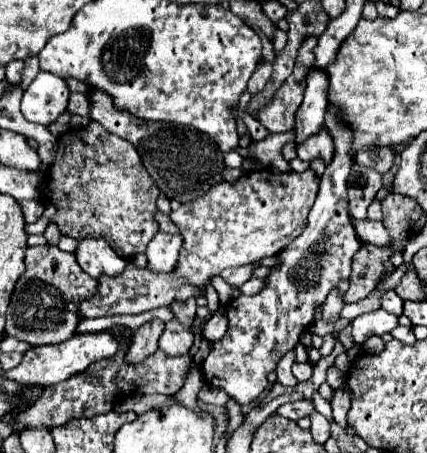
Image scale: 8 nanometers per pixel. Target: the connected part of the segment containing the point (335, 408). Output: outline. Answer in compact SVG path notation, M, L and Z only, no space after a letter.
M346 383L340 387L340 389L336 389L336 395L334 395L334 399L332 399L332 419L334 419L334 423L336 425L340 425L342 429L346 429L346 411L350 409L350 395L348 395L348 387L346 387Z

